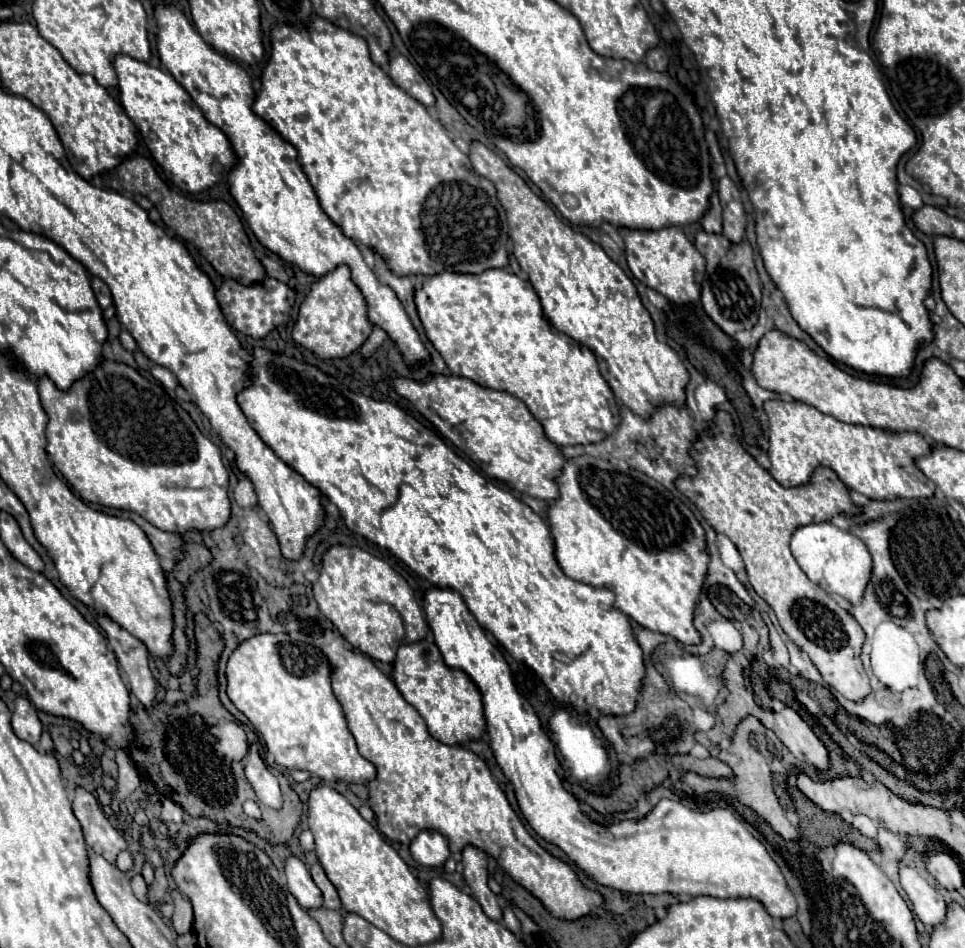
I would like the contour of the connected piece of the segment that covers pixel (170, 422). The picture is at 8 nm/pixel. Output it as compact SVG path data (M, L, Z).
M105 360L97 370L89 372L85 376L85 380L77 380L71 390L67 392L61 392L55 388L55 384L49 380L49 378L41 378L37 382L39 386L39 396L41 396L41 404L43 404L43 410L47 412L47 428L45 428L45 436L47 436L47 454L51 456L53 464L57 466L57 470L65 476L65 480L79 492L79 496L87 502L93 502L93 504L101 504L101 506L107 506L107 508L117 508L117 510L129 510L129 512L137 512L139 516L143 516L149 524L157 526L159 530L165 530L165 532L173 532L173 534L185 534L185 532L191 532L191 530L197 530L197 532L211 532L215 528L221 528L227 524L229 516L231 516L231 502L229 502L229 496L227 496L227 490L229 490L229 472L227 468L223 466L221 462L221 450L201 434L201 430L195 426L195 422L191 420L191 416L173 400L167 396L167 392L159 386L159 384L153 384L149 382L147 378L143 378L137 370L129 368L127 364L119 364L119 362L109 362Z

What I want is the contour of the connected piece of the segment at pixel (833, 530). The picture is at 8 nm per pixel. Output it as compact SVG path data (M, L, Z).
M831 522L801 526L793 532L791 538L791 554L795 556L801 570L807 574L811 582L821 586L829 594L837 594L851 604L859 604L863 600L865 588L871 580L873 558L867 546L851 532L843 532Z

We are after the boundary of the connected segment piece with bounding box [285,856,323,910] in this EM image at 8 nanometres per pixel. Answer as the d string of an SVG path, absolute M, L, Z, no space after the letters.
M295 856L287 858L285 876L287 876L289 892L297 898L297 902L303 908L309 910L309 908L321 908L323 906L321 890L317 888L317 884L313 882L309 870L305 868L305 864L299 858L295 858Z

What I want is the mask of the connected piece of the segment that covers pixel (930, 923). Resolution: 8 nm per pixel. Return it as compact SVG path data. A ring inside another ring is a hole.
M901 864L901 886L913 902L915 914L925 924L927 932L943 924L947 914L947 902L915 868Z

